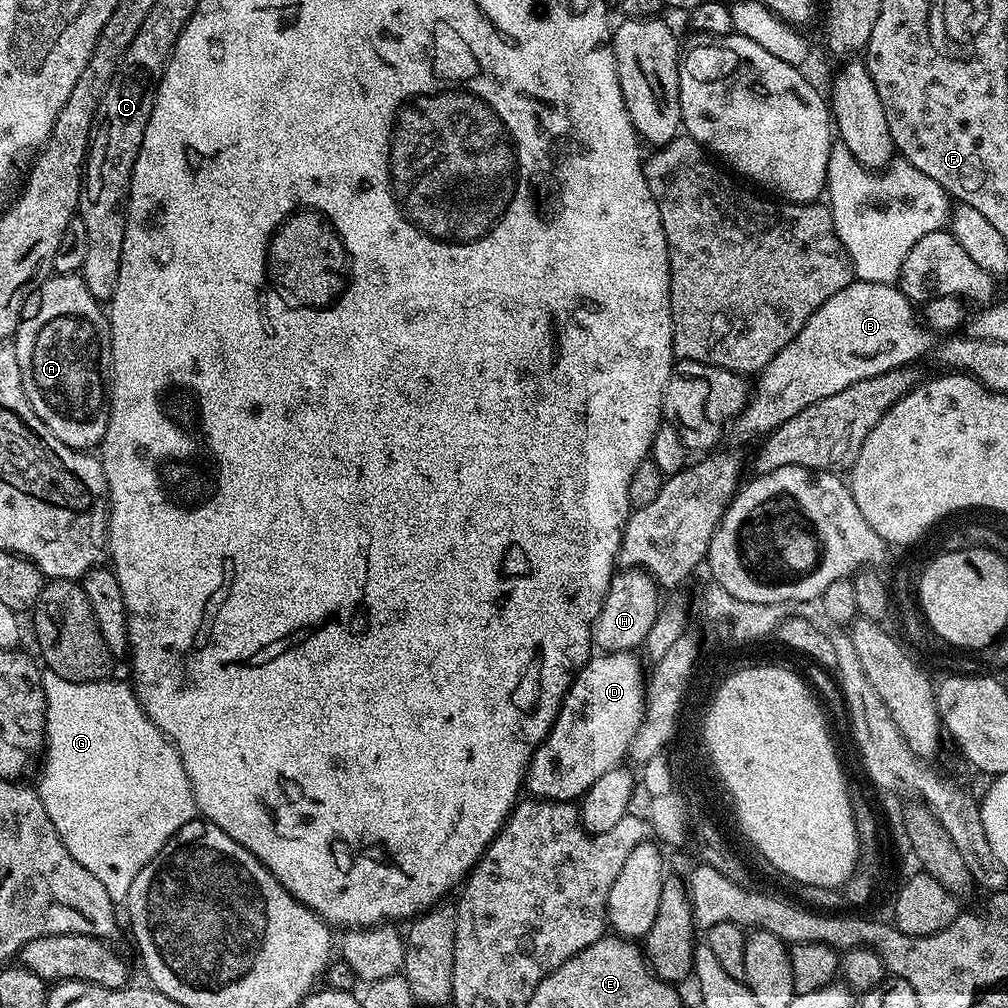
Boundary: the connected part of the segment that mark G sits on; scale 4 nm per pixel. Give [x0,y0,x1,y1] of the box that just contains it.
[38,671,198,902]

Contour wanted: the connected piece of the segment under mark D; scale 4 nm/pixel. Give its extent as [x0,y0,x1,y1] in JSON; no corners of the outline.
[526,651,646,801]

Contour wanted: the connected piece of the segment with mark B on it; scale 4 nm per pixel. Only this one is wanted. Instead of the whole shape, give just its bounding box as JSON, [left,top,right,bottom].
[734,279,934,437]

